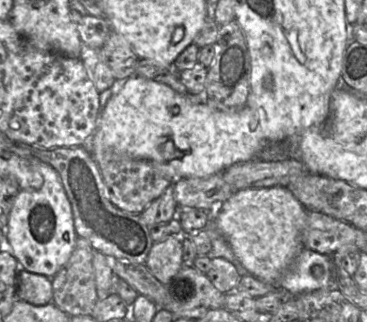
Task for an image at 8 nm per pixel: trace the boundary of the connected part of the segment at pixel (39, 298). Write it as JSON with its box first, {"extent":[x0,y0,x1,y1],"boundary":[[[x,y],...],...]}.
{"extent":[16,269,53,306],"boundary":[[[20,269],[16,280],[16,297],[35,306],[46,305],[53,300],[52,278]]]}

